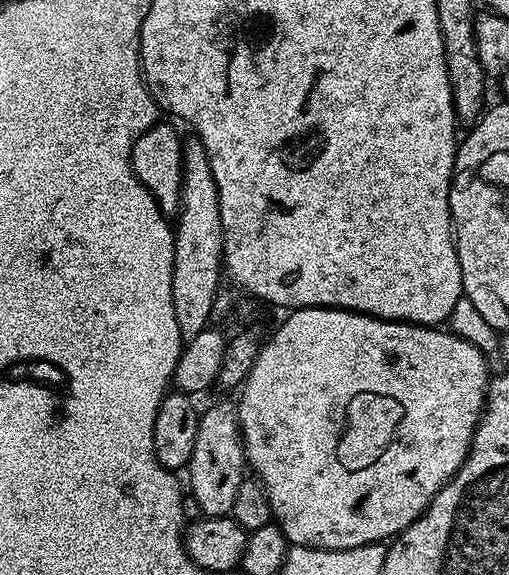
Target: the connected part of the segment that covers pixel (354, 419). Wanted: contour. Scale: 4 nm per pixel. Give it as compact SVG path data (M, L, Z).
M310 307L292 310L288 316L270 337L268 334L250 373L239 386L241 402L236 402L235 408L248 468L257 472L254 474L265 491L273 521L281 526L290 546L347 551L351 547L388 542L408 525L415 523L415 519L419 519L433 496L456 475L468 457L469 444L473 442L473 433L477 429L477 422L481 420L481 410L485 407L485 390L491 380L489 365L485 362L488 361L486 354L481 353L479 347L467 343L467 339L456 337L452 331L441 327L384 321L378 317L368 317L365 313L352 313L350 309Z

